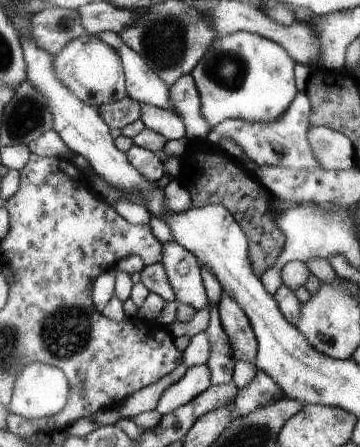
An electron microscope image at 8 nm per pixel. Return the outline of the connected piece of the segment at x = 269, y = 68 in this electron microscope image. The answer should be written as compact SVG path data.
M234 32L216 38L190 72L200 92L202 118L212 126L224 120L240 120L246 124L278 122L286 116L286 108L298 94L294 66L284 48L262 36Z

